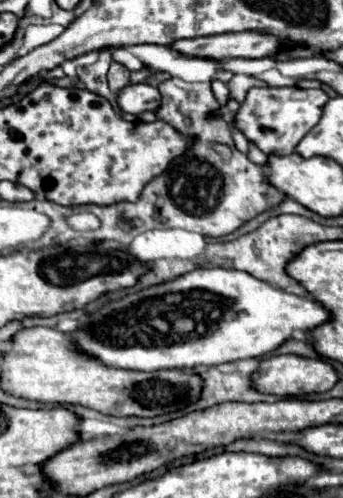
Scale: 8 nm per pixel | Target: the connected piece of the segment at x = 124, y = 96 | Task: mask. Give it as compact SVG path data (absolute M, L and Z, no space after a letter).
M146 83L128 85L118 93L118 103L122 111L140 115L144 111L156 111L160 107L160 91Z

